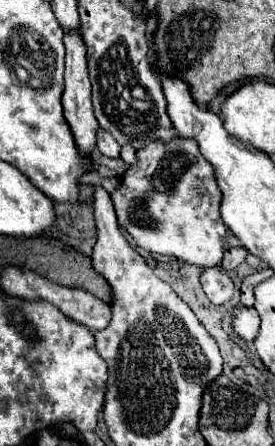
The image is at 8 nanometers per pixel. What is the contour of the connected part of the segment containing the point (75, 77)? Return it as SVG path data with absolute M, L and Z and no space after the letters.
M65 31L63 43L67 49L65 55L65 91L63 91L63 117L69 123L73 137L83 151L83 155L91 155L95 149L95 131L99 127L95 115L93 115L93 105L91 105L91 83L89 83L89 73L87 73L87 51L81 35L73 35L73 31Z

